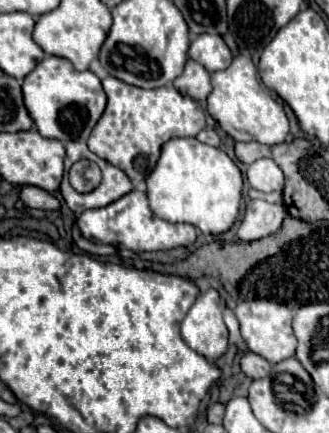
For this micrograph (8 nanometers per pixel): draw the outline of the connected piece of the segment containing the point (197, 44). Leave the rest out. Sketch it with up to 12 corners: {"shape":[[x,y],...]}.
{"shape":[[199,35],[189,57],[209,73],[221,71],[233,55],[221,35]]}

